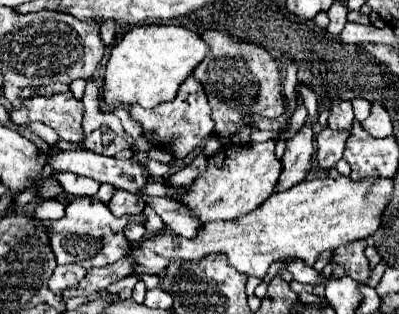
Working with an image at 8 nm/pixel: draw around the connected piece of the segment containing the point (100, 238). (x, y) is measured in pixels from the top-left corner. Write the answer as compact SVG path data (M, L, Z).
M74 198L66 204L66 214L60 220L38 220L50 232L50 246L58 264L80 264L82 268L106 266L128 254L130 242L124 238L124 226L130 222L146 224L146 216L116 218L98 198Z

